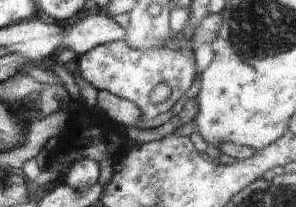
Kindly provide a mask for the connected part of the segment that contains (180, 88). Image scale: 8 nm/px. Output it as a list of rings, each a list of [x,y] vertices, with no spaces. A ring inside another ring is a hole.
[[[120,40],[93,47],[90,51],[78,56],[76,62],[82,79],[85,79],[98,90],[108,90],[118,97],[134,102],[142,111],[145,120],[139,120],[138,127],[146,127],[146,121],[156,117],[162,111],[169,111],[177,101],[190,89],[192,82],[198,77],[199,69],[194,59],[194,51],[190,49],[170,50],[168,47],[151,50],[136,49]],[[166,83],[170,93],[163,104],[150,100],[156,85]]]

